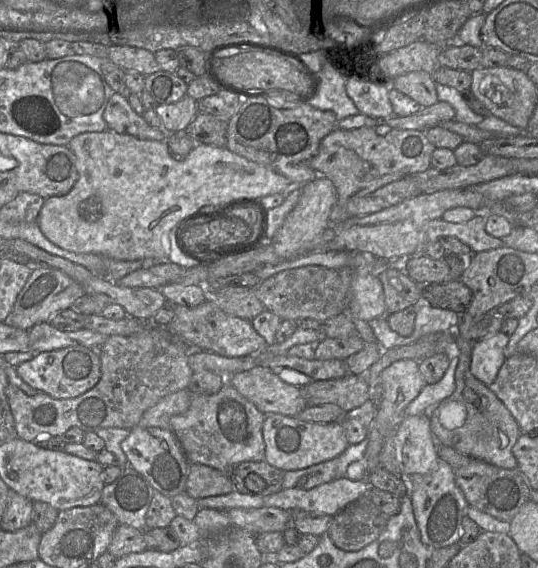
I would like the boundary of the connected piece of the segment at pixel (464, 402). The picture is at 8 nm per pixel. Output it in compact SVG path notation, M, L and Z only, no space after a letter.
M458 341L455 352L459 363L455 371L456 388L452 395L430 410L432 434L438 444L455 449L467 456L480 459L504 469L518 467L512 448L522 431L504 403L470 371L472 348L475 341Z

